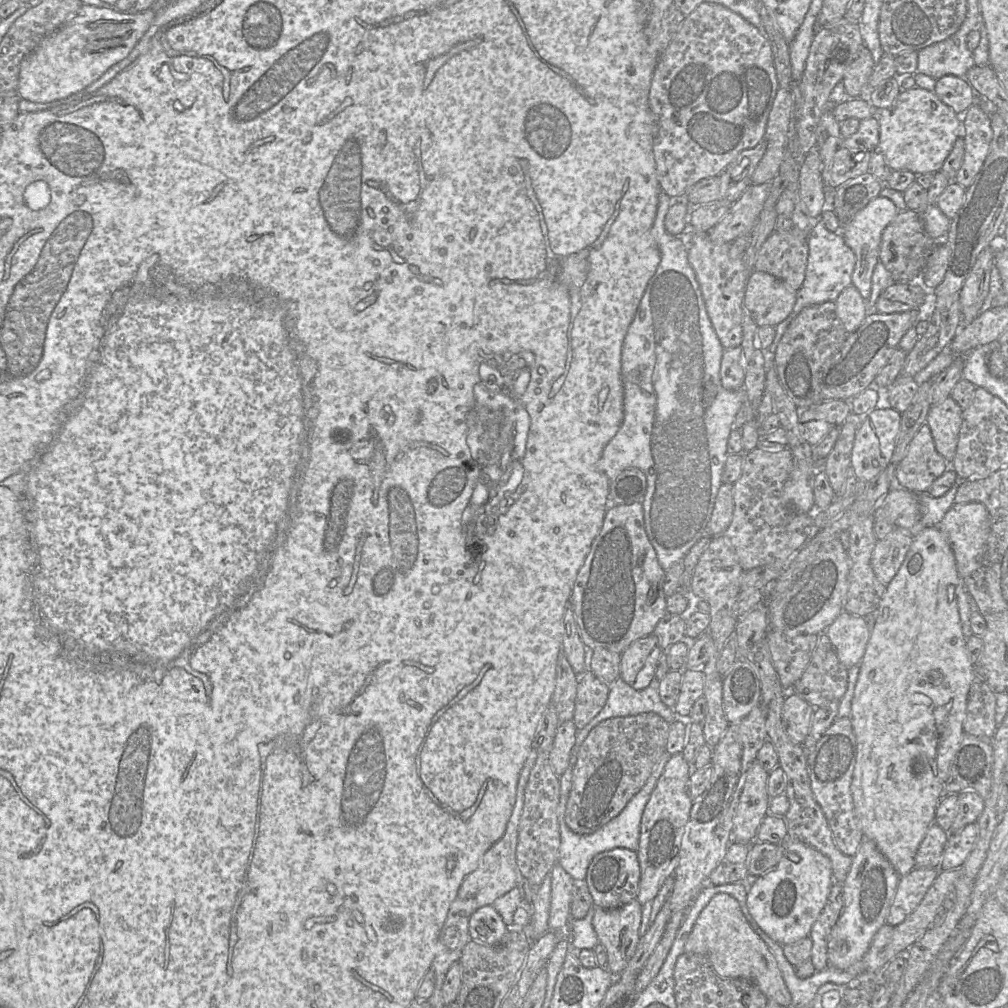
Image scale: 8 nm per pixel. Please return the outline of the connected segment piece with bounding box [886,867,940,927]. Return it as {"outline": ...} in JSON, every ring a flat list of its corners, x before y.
{"outline":[[918,868,900,876,896,894,886,922,893,927,901,924,920,904,940,870]]}

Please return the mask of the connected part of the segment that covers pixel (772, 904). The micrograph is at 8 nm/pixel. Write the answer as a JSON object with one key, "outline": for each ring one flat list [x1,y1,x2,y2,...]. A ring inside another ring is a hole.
{"outline":[[788,835,781,846,781,860,775,868,758,876,747,892,746,904,759,927,773,941,784,946,809,936,834,881,830,859,818,850,789,839]]}

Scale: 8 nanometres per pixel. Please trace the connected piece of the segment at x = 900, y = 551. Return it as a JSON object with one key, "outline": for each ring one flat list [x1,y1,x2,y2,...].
{"outline":[[899,529,893,530,882,540,877,540,870,563,877,579,885,586,894,578,912,544,912,536]]}

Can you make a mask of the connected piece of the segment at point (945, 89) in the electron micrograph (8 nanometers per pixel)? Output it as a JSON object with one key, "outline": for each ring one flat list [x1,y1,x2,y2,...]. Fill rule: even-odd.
{"outline":[[945,75,936,81,934,93,956,114,962,116,975,104,975,91,965,77]]}

